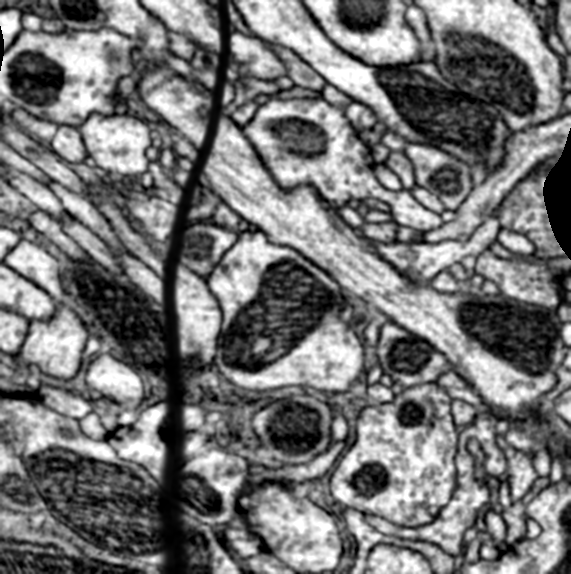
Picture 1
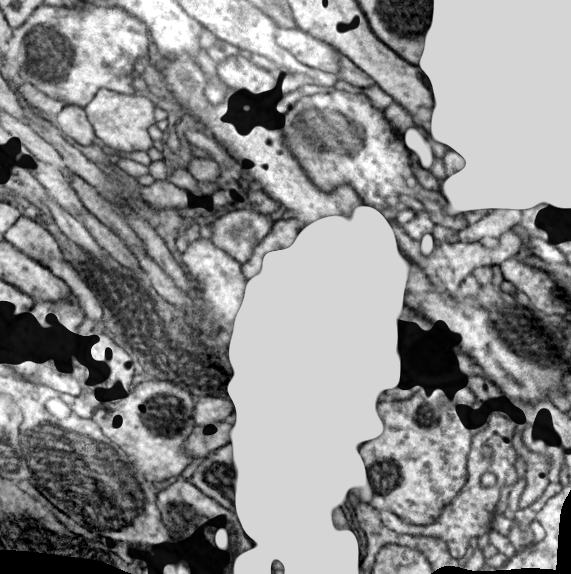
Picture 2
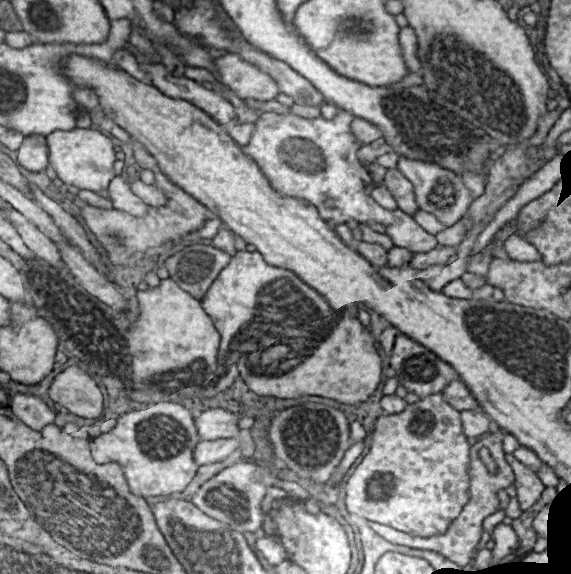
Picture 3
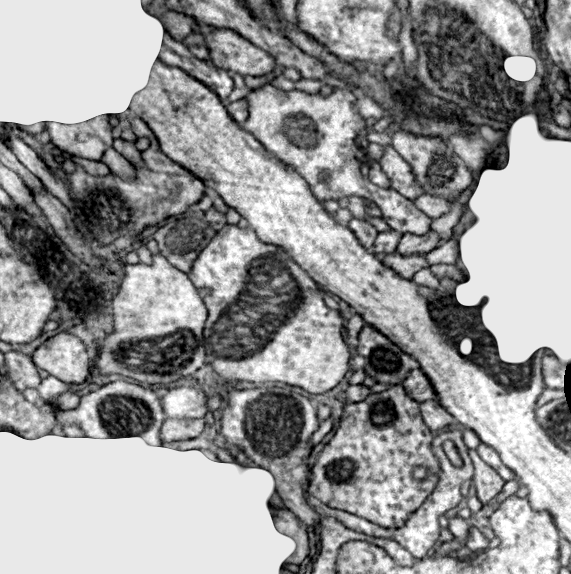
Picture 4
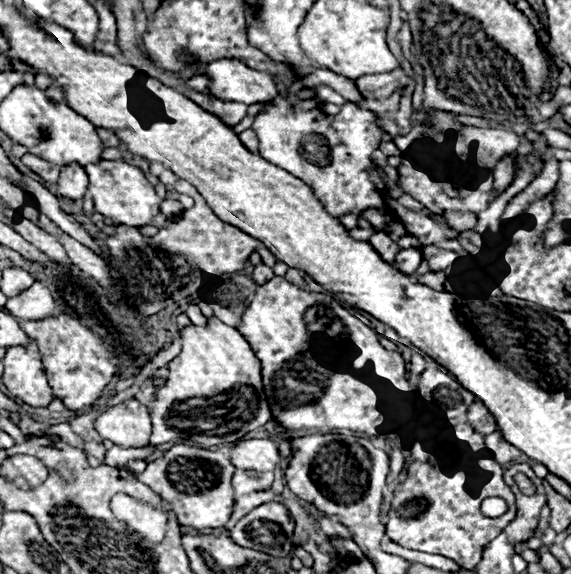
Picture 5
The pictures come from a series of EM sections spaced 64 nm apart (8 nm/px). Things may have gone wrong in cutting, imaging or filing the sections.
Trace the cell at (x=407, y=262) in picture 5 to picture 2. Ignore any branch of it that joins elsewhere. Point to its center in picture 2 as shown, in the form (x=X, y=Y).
(x=444, y=235)

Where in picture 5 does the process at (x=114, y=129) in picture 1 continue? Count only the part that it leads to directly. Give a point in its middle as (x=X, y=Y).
(x=120, y=192)

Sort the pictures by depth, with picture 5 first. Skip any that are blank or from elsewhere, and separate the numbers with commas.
5, 4, 3, 1, 2

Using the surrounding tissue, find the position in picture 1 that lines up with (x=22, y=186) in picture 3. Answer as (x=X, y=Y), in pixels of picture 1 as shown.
(x=60, y=174)

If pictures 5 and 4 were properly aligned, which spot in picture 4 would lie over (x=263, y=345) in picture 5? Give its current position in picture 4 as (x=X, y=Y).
(x=207, y=292)

